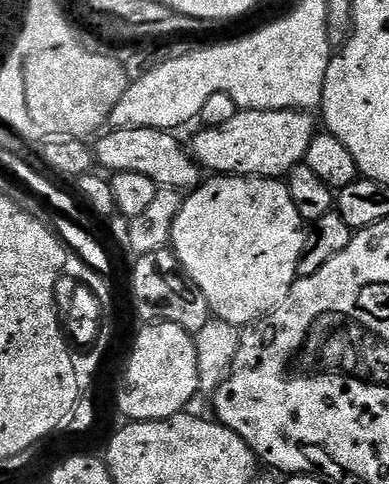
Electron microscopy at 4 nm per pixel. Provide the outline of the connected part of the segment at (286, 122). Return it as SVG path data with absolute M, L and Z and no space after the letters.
M242 109L223 127L202 128L193 137L191 152L202 170L231 177L284 178L304 162L315 135L308 112L300 109Z

